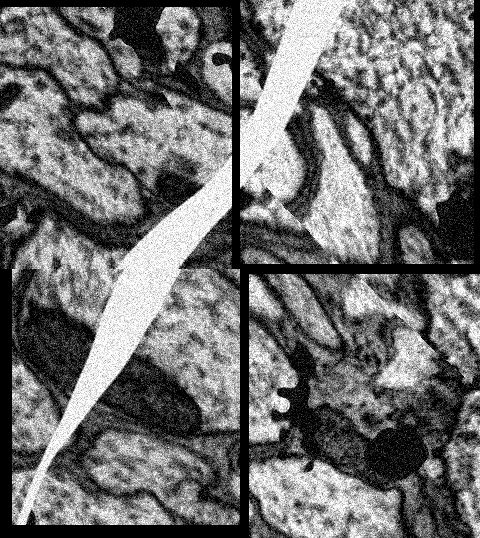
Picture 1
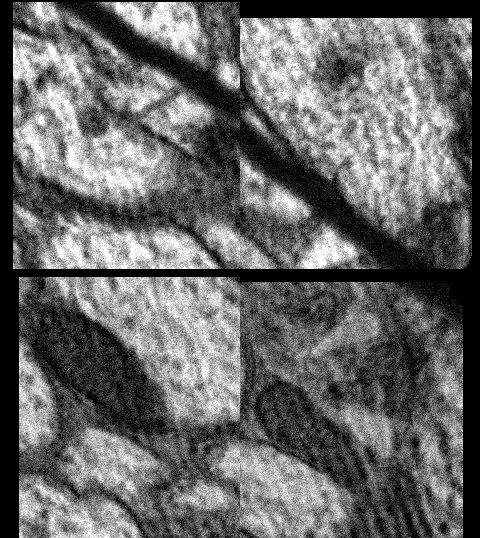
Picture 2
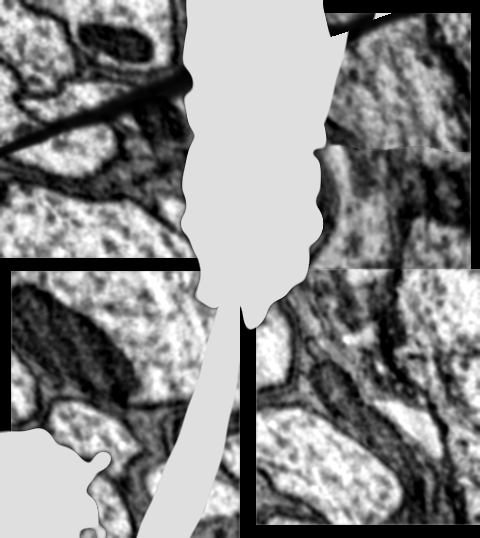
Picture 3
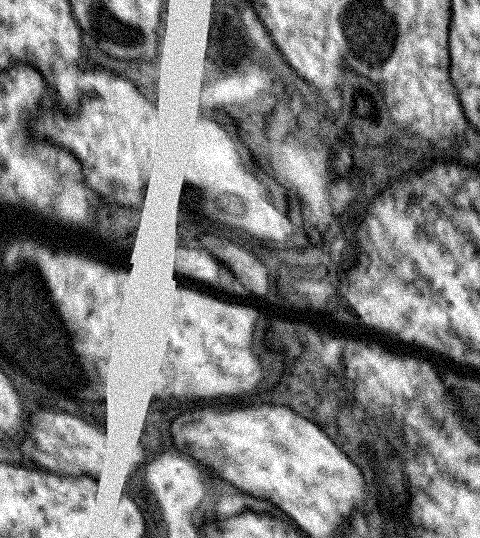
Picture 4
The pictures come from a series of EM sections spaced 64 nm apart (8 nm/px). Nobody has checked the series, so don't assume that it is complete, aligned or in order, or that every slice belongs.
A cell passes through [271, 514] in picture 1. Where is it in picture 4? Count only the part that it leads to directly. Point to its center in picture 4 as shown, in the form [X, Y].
[283, 459]

